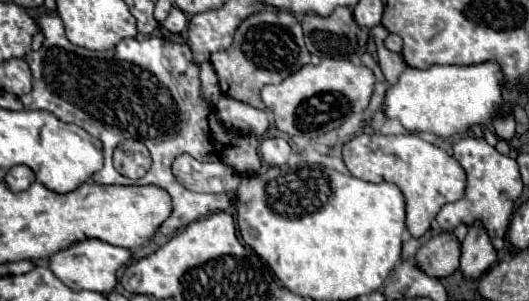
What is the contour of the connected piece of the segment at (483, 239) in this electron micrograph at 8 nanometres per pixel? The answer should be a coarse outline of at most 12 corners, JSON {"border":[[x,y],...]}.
{"border":[[483,225],[461,243],[459,271],[479,279],[497,259]]}

